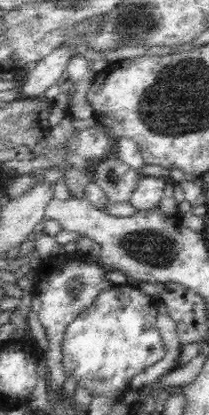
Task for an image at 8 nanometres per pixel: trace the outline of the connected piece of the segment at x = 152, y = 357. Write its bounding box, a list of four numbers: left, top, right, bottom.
[62,284,167,397]

